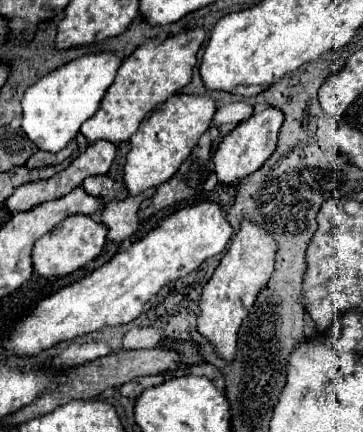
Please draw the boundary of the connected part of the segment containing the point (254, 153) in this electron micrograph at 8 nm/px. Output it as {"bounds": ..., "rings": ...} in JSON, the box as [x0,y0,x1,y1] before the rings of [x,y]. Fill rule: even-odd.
{"bounds":[214,106,284,184],"rings":[[[272,106],[264,108],[258,114],[252,114],[248,120],[238,124],[218,146],[214,154],[214,174],[220,184],[236,184],[256,172],[276,150],[278,130],[284,122],[284,114]]]}

